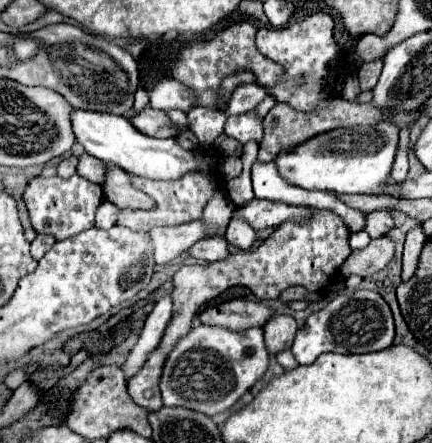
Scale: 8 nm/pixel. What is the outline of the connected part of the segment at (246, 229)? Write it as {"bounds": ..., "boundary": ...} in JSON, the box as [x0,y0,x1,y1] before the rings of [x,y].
{"bounds":[225,215,257,249],"boundary":[[[237,215],[231,219],[225,237],[227,237],[229,243],[233,243],[233,245],[237,245],[241,249],[249,249],[253,245],[253,241],[257,239],[253,227],[247,221],[243,221],[241,217],[237,217]]]}

